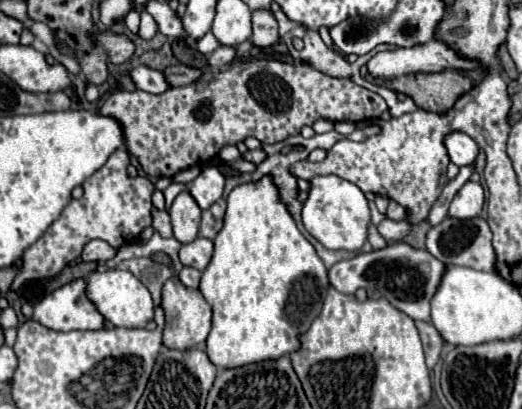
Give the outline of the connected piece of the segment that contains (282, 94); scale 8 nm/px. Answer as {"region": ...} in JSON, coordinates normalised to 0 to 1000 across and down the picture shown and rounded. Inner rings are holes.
{"region":[[[515,142],[454,152],[443,166],[416,176],[393,171],[370,205],[320,215],[320,225],[308,230],[285,230],[274,220],[228,220],[216,225],[193,259],[197,284],[213,284],[232,303],[243,372],[266,391],[278,425],[297,435],[335,430],[343,416],[389,401],[400,386],[412,386],[427,357],[458,352],[477,333],[489,333],[504,352],[531,352],[550,342],[550,333],[573,328],[580,308],[596,308],[607,289],[623,289],[634,298],[695,298],[707,289],[726,289],[738,269],[738,244],[726,230],[692,215],[665,191],[634,191],[584,156],[561,161]]]}

